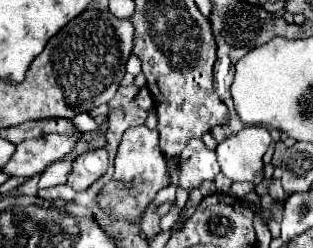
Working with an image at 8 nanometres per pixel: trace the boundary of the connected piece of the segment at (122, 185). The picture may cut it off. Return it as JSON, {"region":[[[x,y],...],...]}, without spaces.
{"region":[[[145,125],[131,127],[125,131],[117,157],[115,157],[115,175],[109,185],[103,187],[99,203],[103,209],[109,209],[115,219],[135,219],[147,209],[155,193],[169,183],[169,171],[165,165],[165,155],[159,149],[159,131],[147,129]]]}

